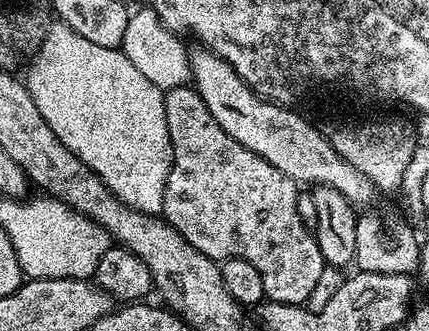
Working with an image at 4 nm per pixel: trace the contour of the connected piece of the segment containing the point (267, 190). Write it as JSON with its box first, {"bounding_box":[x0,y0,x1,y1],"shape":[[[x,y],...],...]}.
{"bounding_box":[161,85,328,305],"shape":[[[181,85],[175,89],[165,90],[165,95],[164,119],[168,119],[168,135],[174,154],[172,155],[172,167],[168,171],[168,183],[164,187],[164,207],[161,216],[180,235],[184,235],[184,239],[188,239],[188,243],[192,243],[192,247],[196,247],[196,251],[208,255],[216,262],[221,263],[233,257],[248,259],[248,263],[252,263],[252,267],[256,267],[256,271],[260,271],[260,279],[264,279],[264,291],[269,300],[289,305],[305,305],[308,295],[312,295],[312,291],[320,279],[320,271],[324,271],[328,266],[320,255],[320,247],[316,243],[313,232],[300,219],[300,211],[298,210],[299,182],[284,175],[284,171],[276,171],[276,167],[272,167],[272,163],[260,159],[260,155],[248,151],[248,147],[236,143],[236,139],[232,139],[232,135],[228,135],[224,131],[224,127],[220,127],[220,123],[216,123],[216,119],[212,119],[208,107],[204,107],[204,99],[200,99],[197,89],[190,85]]]}

